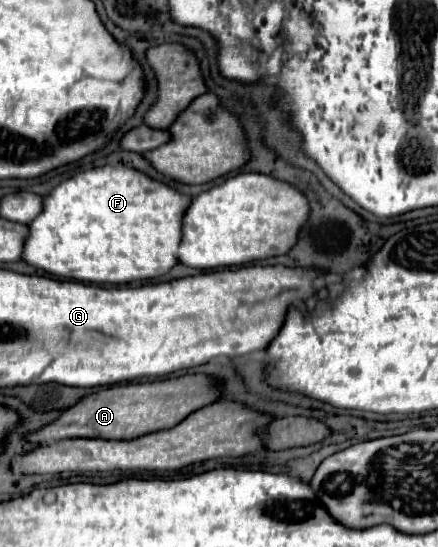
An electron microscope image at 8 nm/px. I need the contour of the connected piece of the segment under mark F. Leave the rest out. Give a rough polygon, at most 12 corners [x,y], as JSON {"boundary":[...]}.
{"boundary":[[131,167],[43,197],[21,259],[125,285],[177,263],[191,197]]}

